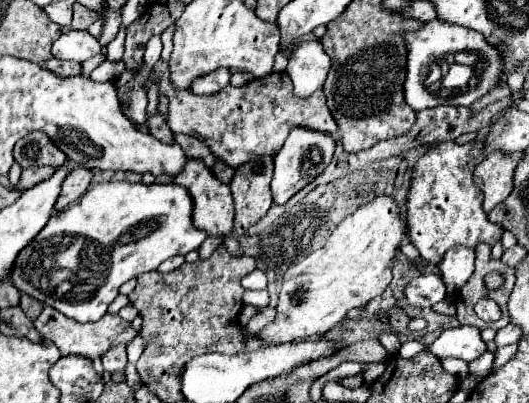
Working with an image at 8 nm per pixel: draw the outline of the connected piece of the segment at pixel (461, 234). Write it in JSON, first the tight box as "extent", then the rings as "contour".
{"extent":[405,142,503,266],"contour":[[[437,142],[423,158],[419,158],[411,182],[411,190],[407,194],[405,218],[407,218],[407,234],[415,248],[421,252],[421,258],[439,266],[445,252],[455,246],[473,248],[479,244],[495,246],[503,230],[497,224],[487,220],[487,214],[481,208],[483,194],[473,186],[471,174],[475,164],[483,160],[481,144],[455,144],[455,142]]]}

